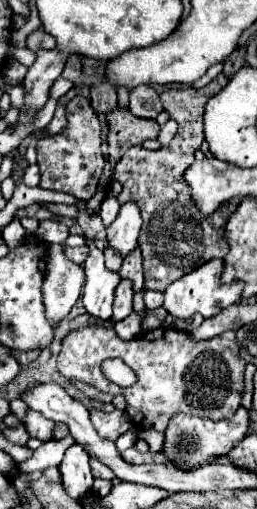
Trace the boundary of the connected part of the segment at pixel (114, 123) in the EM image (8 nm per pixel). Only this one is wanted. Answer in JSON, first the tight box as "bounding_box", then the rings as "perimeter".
{"bounding_box":[107,108,159,174],"perimeter":[[[117,108],[107,116],[109,134],[107,134],[107,160],[111,162],[111,174],[115,164],[121,160],[117,158],[117,152],[125,152],[127,148],[141,144],[147,138],[157,138],[159,124],[155,120],[145,120],[133,116],[129,110]]]}

